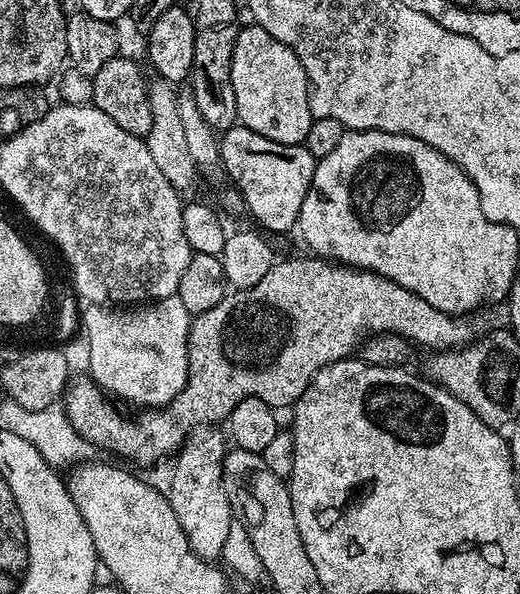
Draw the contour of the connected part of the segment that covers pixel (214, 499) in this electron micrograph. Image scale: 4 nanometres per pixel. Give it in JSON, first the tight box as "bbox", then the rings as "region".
{"bbox":[169,426,232,562],"region":[[[203,426],[194,429],[186,437],[186,443],[172,464],[174,473],[169,493],[170,505],[172,510],[176,510],[176,518],[180,518],[188,546],[192,546],[197,556],[211,562],[217,561],[222,555],[232,519],[230,504],[221,484],[221,468],[228,451],[228,440],[218,431],[217,427]]]}

